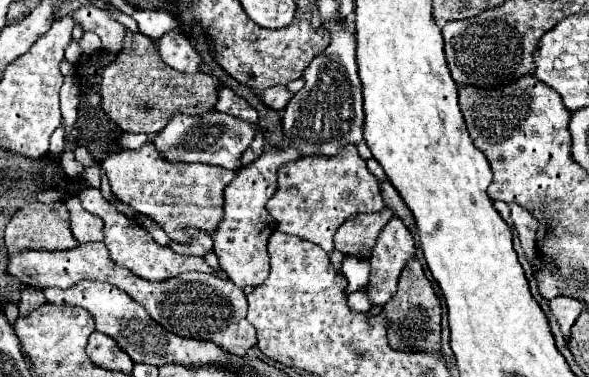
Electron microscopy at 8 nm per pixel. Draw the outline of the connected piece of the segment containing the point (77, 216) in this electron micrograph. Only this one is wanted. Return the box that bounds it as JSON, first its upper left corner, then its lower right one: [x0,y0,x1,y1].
[67,196,103,244]

